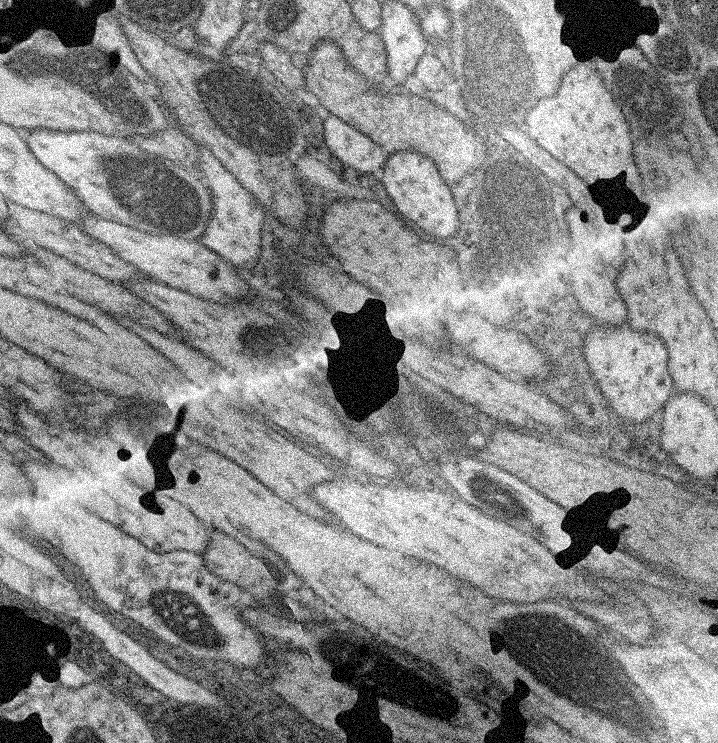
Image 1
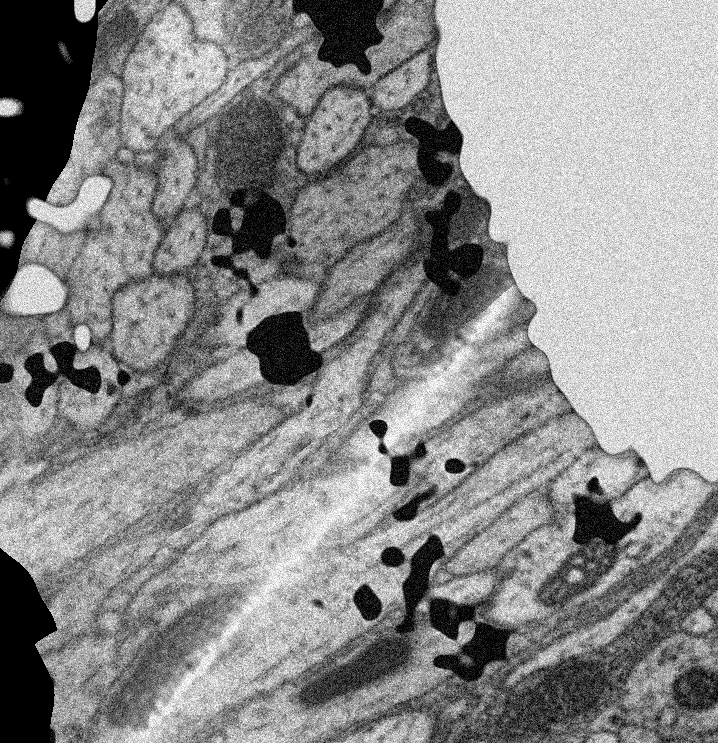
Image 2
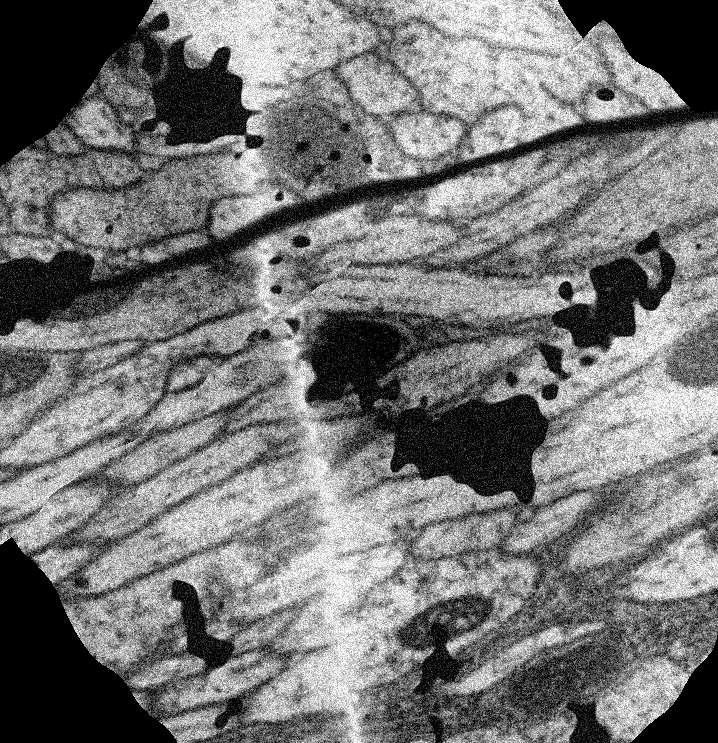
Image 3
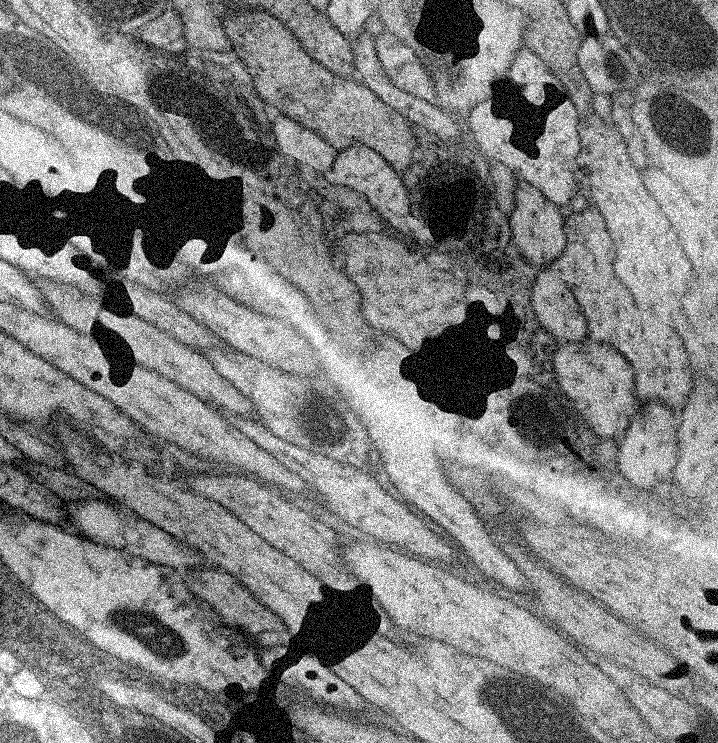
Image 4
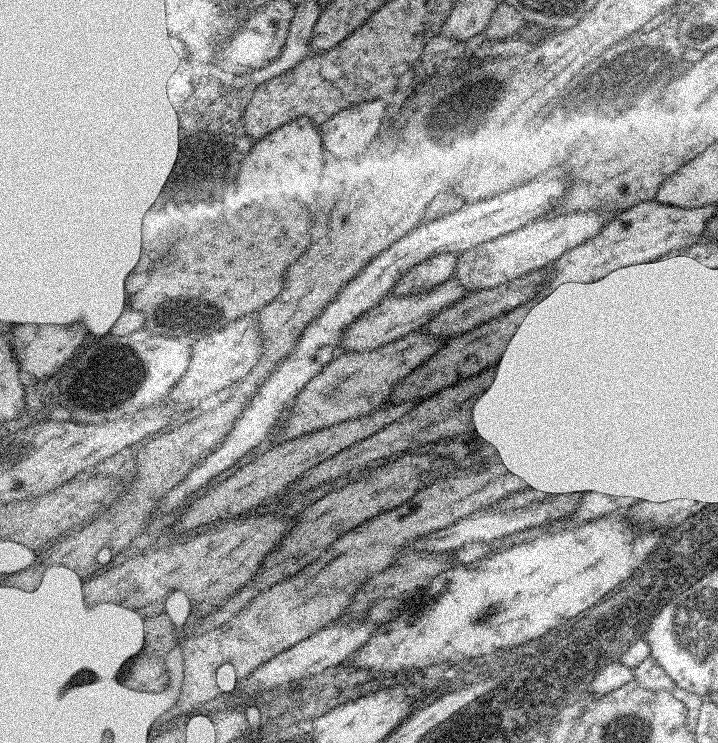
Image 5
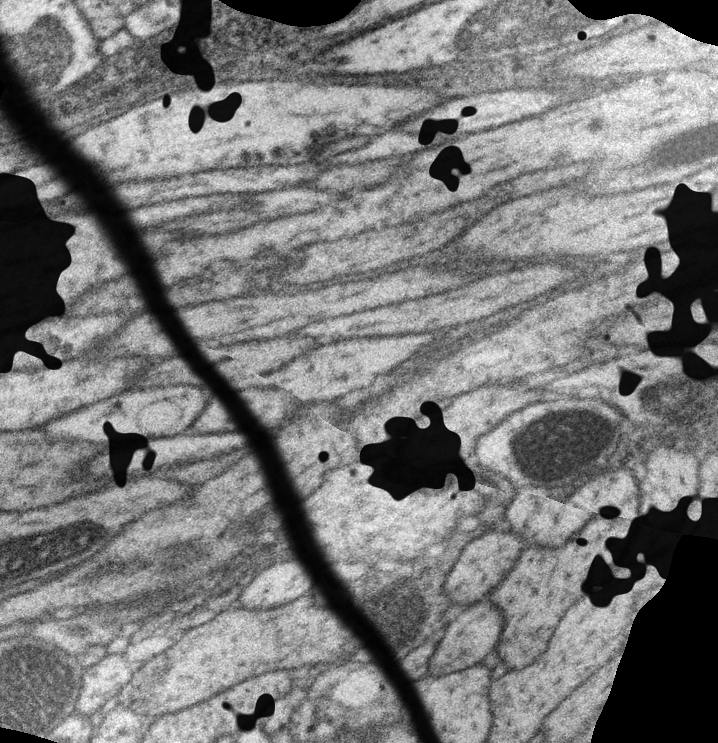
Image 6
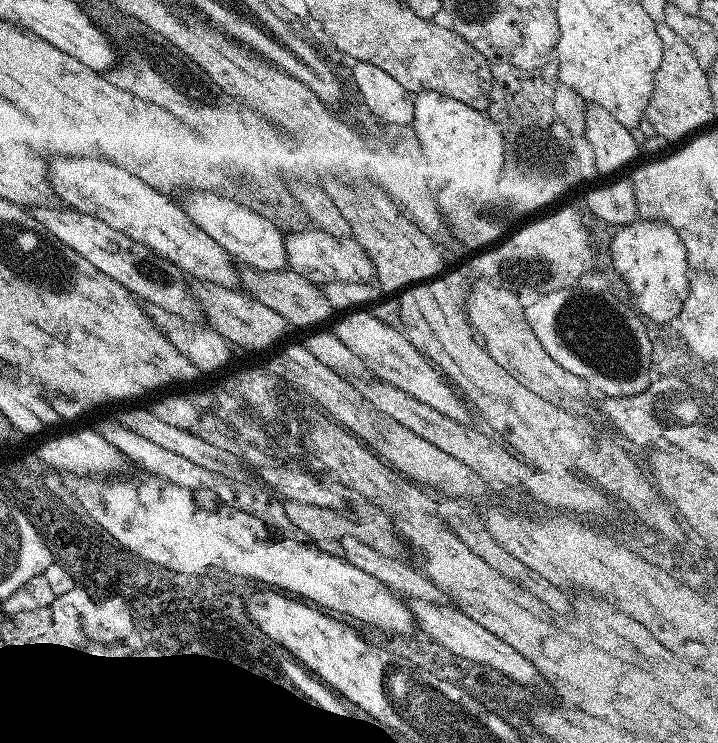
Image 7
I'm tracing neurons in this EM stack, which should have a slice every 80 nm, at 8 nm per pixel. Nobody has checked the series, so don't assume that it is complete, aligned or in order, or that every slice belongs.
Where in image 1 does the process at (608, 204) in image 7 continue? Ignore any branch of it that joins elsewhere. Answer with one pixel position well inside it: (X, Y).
(597, 297)

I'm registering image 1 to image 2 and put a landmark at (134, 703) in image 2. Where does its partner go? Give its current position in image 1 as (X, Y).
(639, 719)

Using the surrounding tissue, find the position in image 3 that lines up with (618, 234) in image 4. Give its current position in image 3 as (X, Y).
(423, 7)

